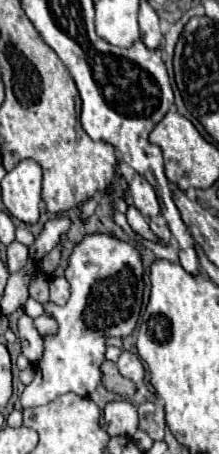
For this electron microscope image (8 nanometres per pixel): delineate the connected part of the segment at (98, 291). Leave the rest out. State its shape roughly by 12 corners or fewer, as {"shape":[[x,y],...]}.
{"shape":[[111,233],[67,259],[71,297],[45,311],[39,407],[101,383],[105,339],[127,337],[143,305],[143,255]]}

